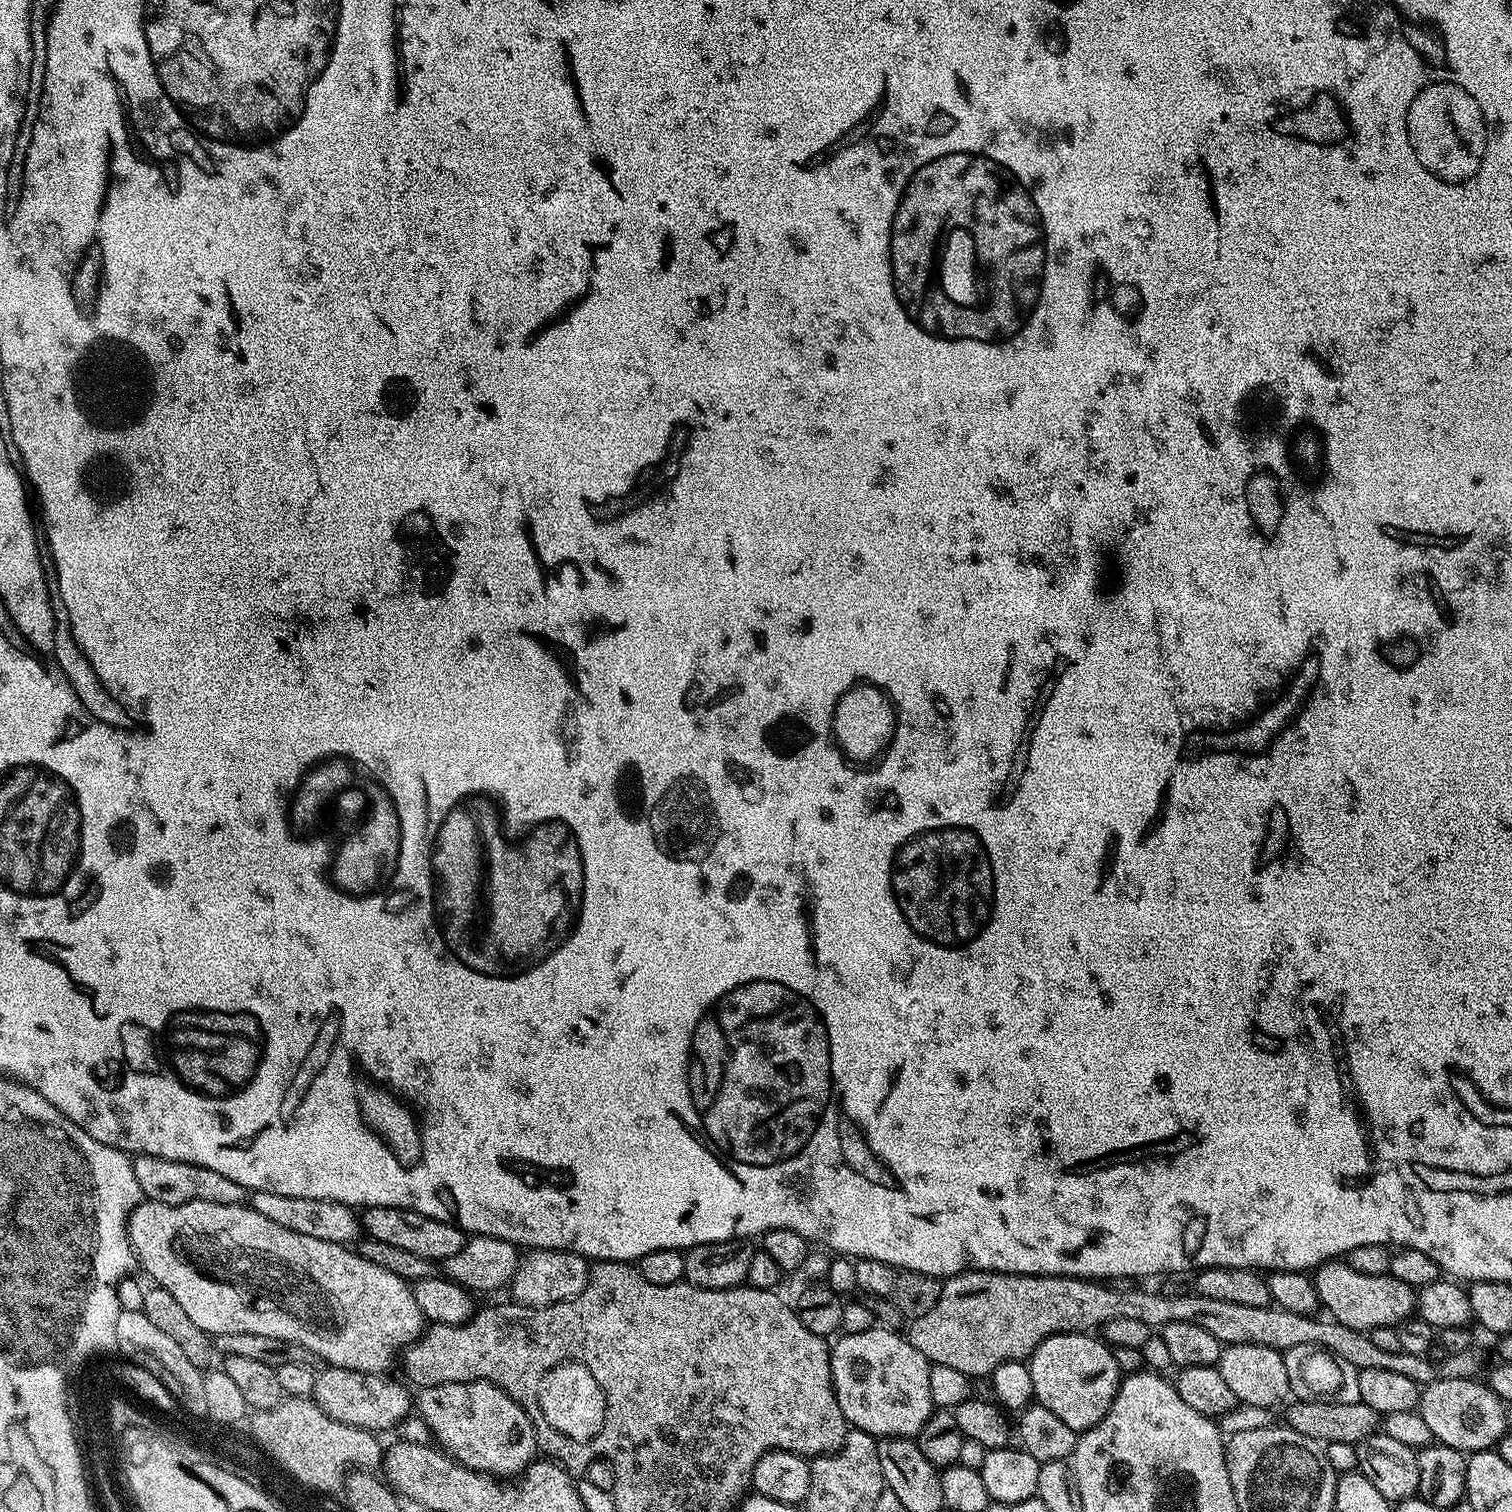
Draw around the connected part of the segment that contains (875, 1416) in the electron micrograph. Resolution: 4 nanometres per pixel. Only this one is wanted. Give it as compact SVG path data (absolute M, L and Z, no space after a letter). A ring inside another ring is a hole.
M879 1326L862 1334L841 1335L835 1343L830 1348L832 1389L849 1425L857 1432L877 1438L919 1436L934 1411L930 1398L932 1365L927 1358L918 1354L899 1331Z

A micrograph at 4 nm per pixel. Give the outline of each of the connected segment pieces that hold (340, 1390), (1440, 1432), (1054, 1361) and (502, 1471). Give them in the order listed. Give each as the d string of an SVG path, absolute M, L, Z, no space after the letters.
M331 1366L322 1370L316 1375L312 1399L328 1417L346 1426L365 1428L373 1434L381 1434L387 1428L395 1429L413 1411L413 1393L411 1396L398 1381L391 1380L391 1375Z
M1449 1376L1423 1385L1418 1413L1430 1428L1433 1441L1471 1454L1495 1449L1496 1443L1509 1431L1506 1426L1506 1405L1488 1387L1476 1378Z
M1067 1332L1046 1338L1027 1361L1030 1378L1034 1378L1035 1403L1058 1414L1077 1434L1093 1428L1110 1410L1120 1388L1122 1373L1116 1353L1103 1339L1082 1332Z
M485 1380L419 1389L418 1414L432 1431L435 1443L473 1472L487 1472L497 1478L516 1478L538 1452L536 1428L526 1410L514 1402L510 1394Z

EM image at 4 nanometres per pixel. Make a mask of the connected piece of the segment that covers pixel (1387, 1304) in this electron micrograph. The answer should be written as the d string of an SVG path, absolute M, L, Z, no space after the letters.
M1333 1258L1320 1265L1314 1272L1314 1283L1316 1286L1317 1301L1329 1312L1327 1315L1333 1321L1341 1323L1342 1326L1352 1327L1361 1333L1368 1333L1372 1328L1378 1326L1395 1326L1409 1319L1413 1315L1418 1304L1417 1293L1406 1282L1398 1282L1393 1276L1375 1276L1374 1274L1358 1274L1346 1262Z

